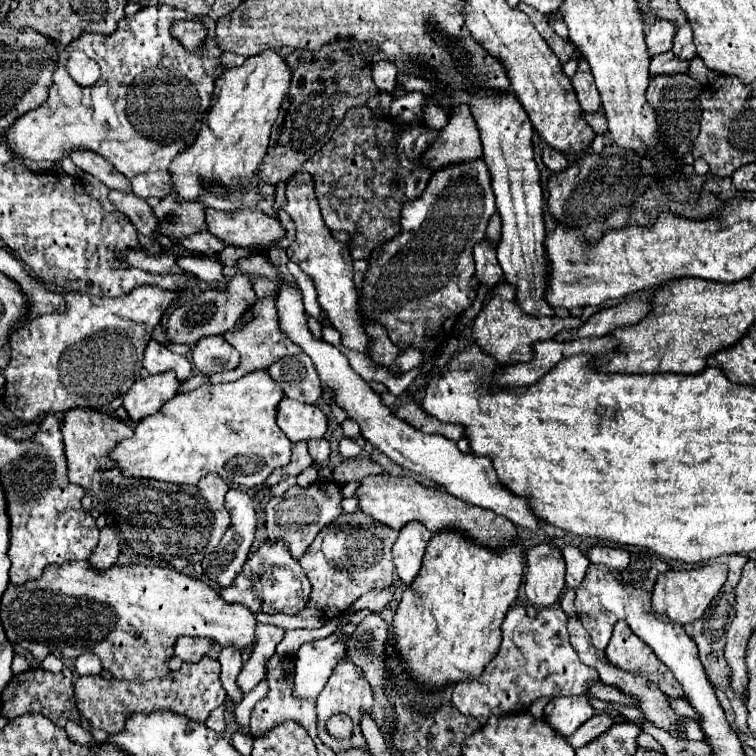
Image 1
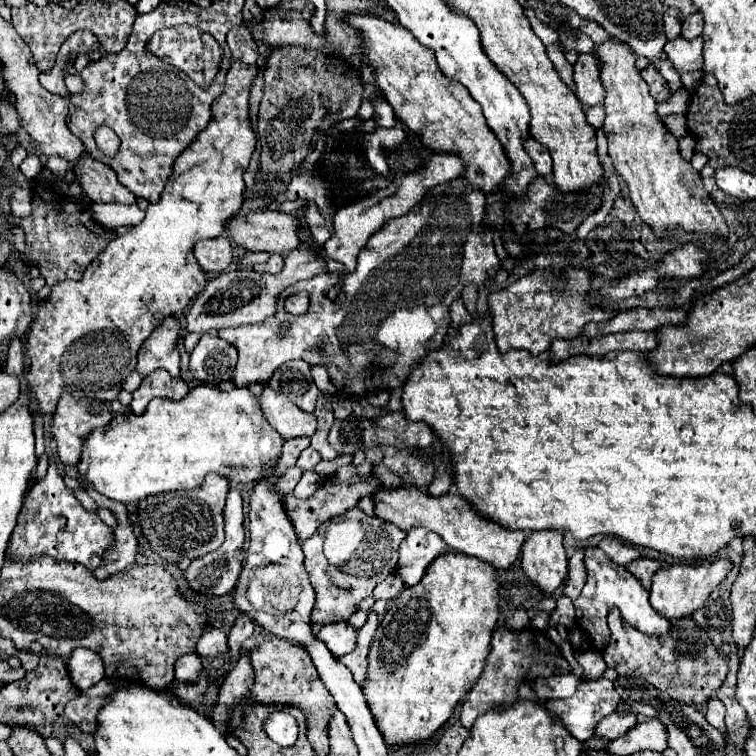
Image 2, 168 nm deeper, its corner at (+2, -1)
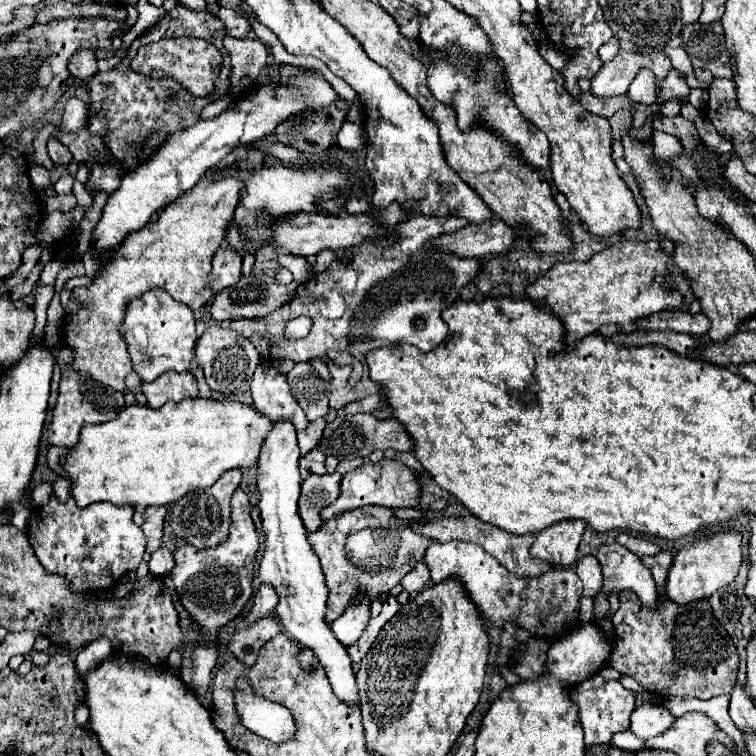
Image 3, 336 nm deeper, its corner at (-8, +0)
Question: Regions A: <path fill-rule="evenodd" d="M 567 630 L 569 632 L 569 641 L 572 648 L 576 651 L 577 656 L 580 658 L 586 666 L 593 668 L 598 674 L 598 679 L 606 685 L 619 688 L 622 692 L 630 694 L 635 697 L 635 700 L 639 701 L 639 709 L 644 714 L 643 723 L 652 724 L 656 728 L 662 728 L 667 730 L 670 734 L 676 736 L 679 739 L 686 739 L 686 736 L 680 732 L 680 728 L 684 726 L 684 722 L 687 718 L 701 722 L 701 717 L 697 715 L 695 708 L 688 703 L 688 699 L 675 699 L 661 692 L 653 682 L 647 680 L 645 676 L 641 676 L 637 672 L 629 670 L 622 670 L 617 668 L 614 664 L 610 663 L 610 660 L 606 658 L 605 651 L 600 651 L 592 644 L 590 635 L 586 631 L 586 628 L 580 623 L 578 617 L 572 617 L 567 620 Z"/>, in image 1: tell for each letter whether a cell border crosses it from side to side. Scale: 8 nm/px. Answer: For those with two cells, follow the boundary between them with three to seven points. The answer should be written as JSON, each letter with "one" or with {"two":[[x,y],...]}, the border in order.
{"A":{"two":[[669,697],[668,705],[686,718]]}}

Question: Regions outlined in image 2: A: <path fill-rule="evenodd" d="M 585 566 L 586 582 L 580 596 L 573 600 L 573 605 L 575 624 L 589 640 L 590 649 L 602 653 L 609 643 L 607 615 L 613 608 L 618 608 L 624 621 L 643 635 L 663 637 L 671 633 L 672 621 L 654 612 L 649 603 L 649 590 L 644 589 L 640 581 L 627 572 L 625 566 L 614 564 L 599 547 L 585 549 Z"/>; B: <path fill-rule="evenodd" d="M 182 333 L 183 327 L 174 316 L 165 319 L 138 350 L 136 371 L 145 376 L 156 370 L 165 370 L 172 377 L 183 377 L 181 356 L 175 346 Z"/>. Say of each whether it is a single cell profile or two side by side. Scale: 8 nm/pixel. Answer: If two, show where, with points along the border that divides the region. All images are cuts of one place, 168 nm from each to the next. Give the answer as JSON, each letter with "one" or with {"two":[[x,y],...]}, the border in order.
{"A":"one","B":"one"}

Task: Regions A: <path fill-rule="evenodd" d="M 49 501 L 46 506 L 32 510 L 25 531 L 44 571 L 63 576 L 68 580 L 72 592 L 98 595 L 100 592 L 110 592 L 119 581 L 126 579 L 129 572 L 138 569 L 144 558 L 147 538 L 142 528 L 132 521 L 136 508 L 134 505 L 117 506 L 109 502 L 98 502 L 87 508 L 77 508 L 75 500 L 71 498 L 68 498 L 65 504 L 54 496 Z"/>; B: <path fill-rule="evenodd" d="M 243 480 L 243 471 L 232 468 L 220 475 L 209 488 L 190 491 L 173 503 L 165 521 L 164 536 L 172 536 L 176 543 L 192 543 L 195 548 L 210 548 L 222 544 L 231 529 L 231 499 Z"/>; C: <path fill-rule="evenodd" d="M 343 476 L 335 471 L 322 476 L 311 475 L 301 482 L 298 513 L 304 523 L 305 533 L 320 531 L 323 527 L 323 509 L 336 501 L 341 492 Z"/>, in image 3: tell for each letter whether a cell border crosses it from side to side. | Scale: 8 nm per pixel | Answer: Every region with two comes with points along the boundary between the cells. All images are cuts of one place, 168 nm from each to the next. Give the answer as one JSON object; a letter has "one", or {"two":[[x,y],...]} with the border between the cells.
{"A":"one","B":"one","C":"one"}

